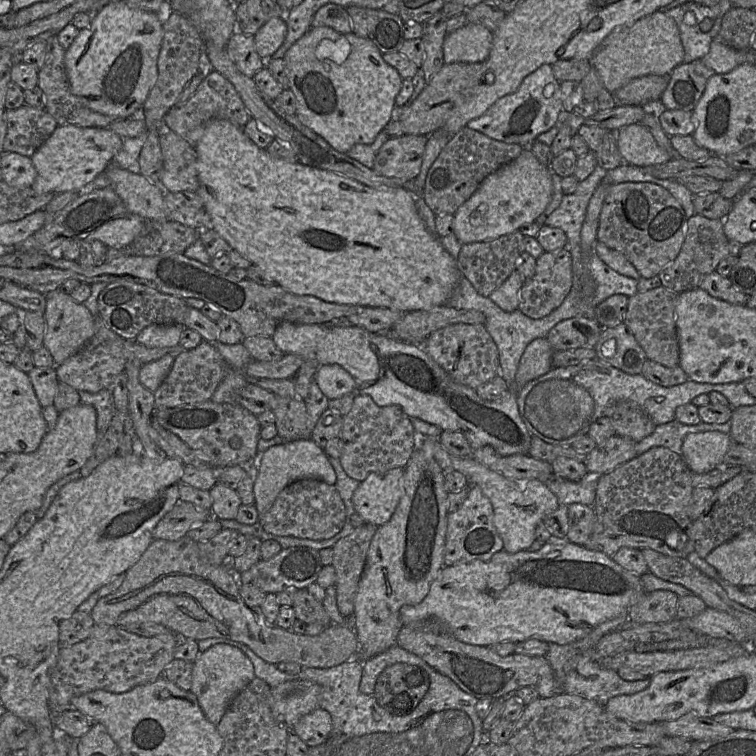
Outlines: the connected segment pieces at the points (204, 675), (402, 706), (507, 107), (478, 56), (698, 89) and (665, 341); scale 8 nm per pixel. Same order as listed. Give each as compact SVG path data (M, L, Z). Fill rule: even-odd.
M215 644L200 653L194 662L192 687L190 691L197 697L205 717L218 725L235 696L253 679L254 667L250 659L237 647Z
M396 663L378 676L374 697L389 713L410 714L423 699L430 685L429 675L418 666Z
M543 64L524 78L517 91L498 99L483 115L469 121L467 127L492 139L530 148L540 134L557 123L561 111L560 82L553 74L552 65Z
M467 23L445 37L443 43L444 63L486 61L492 48L493 37L493 32L486 27Z
M700 60L682 62L669 75L660 101L666 109L693 111L714 70Z
M662 285L646 292L637 292L629 297L623 320L623 324L645 351L648 360L666 367L679 365L679 340L675 320L677 295Z

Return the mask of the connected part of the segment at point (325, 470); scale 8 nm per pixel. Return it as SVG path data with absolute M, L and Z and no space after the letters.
M312 439L276 445L265 451L260 461L253 489L258 519L271 508L279 493L288 484L306 478L318 479L330 485L336 483L336 473L327 454Z

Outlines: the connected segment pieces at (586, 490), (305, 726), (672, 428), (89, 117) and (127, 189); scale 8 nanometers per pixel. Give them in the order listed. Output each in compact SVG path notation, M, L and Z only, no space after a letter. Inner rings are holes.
M588 472L582 480L572 482L553 474L545 484L557 497L560 505L569 506L574 503L580 503L592 507L595 485L598 484L597 478L597 476Z
M316 708L304 715L291 729L309 747L318 746L326 741L332 730L332 718L328 711Z
M677 420L657 425L652 434L636 443L635 456L641 455L652 447L665 447L682 455L682 444L689 433L706 432L702 429L697 431L694 425L685 425Z
M51 36L46 41L46 60L43 67L38 71L38 86L46 95L45 109L54 117L58 125L109 127L111 123L118 119L91 110L81 97L72 93L65 69L65 53L66 50L59 43L57 36Z
M110 163L105 171L111 187L127 209L146 221L166 221L164 193L142 174L134 174Z

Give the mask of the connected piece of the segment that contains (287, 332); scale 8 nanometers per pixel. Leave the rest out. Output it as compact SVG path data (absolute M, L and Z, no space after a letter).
M284 321L276 327L271 338L284 355L316 360L320 366L341 366L354 378L356 393L370 396L378 406L399 406L409 418L418 418L443 431L462 433L472 450L491 446L502 456L528 454L532 435L520 416L517 393L528 382L553 368L554 350L547 338L534 339L522 354L514 387L509 387L498 400L487 401L481 399L474 389L455 382L421 346L358 326L330 327Z

